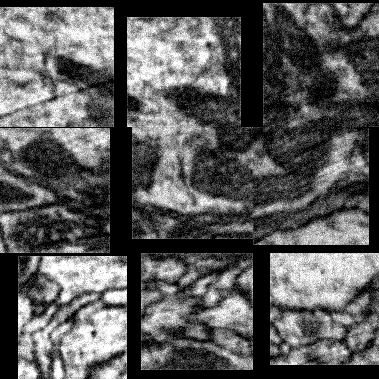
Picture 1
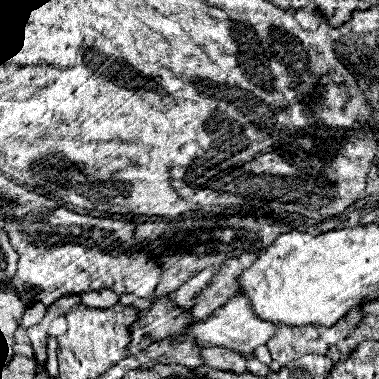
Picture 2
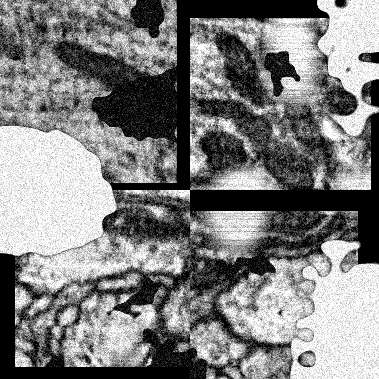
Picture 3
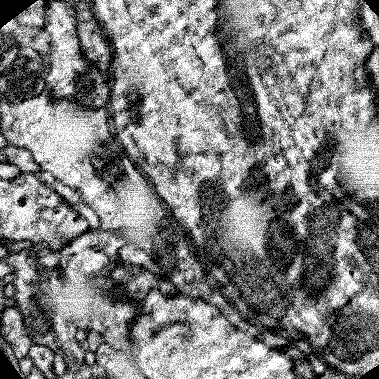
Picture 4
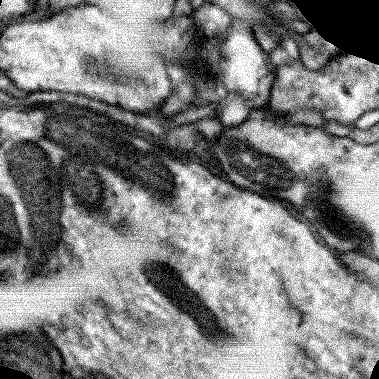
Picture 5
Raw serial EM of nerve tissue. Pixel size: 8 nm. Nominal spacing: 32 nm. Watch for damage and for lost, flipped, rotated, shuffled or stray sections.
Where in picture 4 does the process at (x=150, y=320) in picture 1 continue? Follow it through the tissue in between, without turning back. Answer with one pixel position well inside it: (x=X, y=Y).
(x=87, y=257)

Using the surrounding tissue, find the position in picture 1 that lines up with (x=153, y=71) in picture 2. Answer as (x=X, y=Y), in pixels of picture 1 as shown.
(x=144, y=93)

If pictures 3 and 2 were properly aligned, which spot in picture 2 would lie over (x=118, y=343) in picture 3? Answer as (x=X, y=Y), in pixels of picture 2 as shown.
(x=99, y=359)

